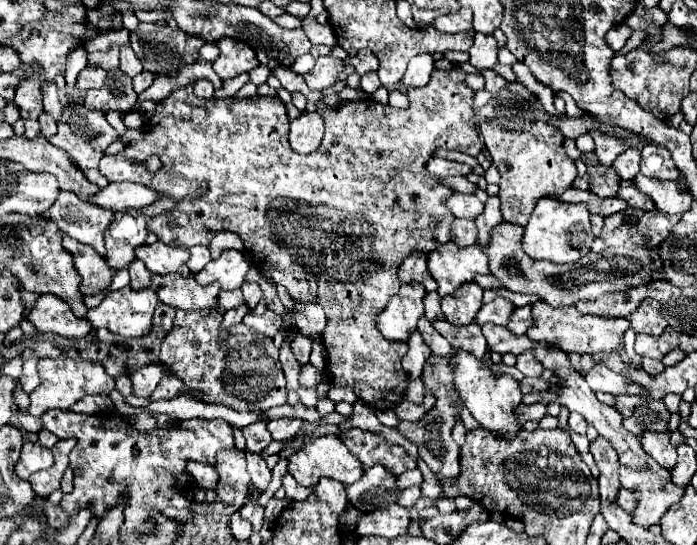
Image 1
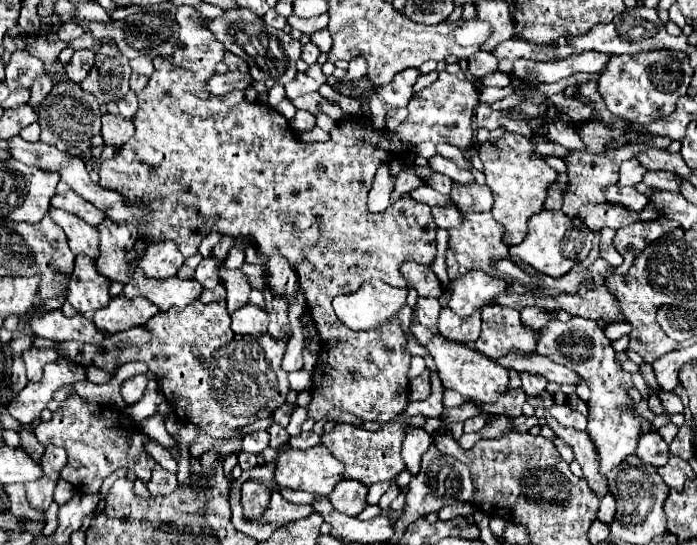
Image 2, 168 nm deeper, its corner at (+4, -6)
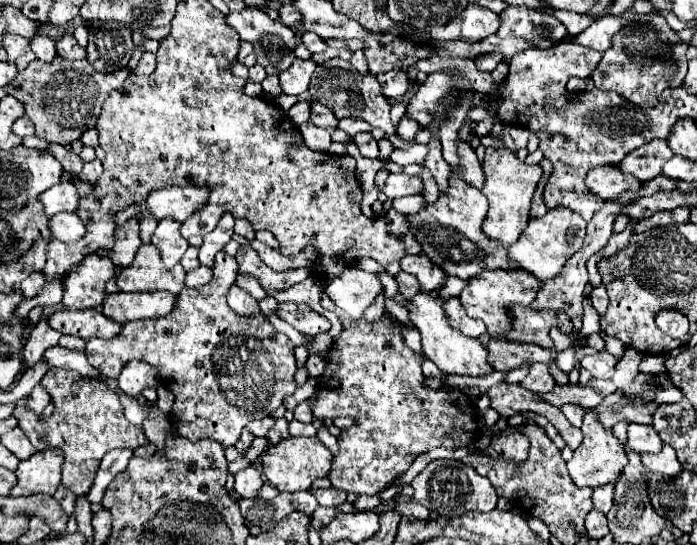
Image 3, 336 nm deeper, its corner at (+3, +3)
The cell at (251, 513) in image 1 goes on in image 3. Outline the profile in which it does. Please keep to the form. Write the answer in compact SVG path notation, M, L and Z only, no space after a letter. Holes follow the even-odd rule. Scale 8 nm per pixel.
M248 466L248 468L240 470L240 472L236 472L236 474L234 474L234 480L236 480L236 482L234 482L234 488L236 488L236 492L238 492L242 498L254 498L256 490L264 484L260 472L258 472L254 466Z

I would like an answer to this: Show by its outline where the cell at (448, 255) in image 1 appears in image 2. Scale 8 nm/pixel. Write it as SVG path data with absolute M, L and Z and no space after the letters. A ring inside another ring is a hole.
M467 271L459 279L453 279L449 283L449 301L447 307L455 311L461 317L471 315L475 309L481 309L483 305L489 305L495 295L503 293L507 289L507 281L493 279L485 275L483 271Z

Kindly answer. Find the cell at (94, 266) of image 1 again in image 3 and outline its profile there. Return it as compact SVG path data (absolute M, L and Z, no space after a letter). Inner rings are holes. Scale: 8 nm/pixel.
M90 254L78 268L68 272L62 280L64 298L62 304L70 310L100 310L104 302L104 286L116 274L114 264L108 256Z

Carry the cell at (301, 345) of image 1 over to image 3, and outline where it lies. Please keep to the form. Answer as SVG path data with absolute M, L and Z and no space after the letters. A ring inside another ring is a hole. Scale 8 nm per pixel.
M310 356L308 358L308 374L310 376L316 376L316 378L320 378L322 374L324 374L324 370L326 370L326 362L320 362L320 356Z

